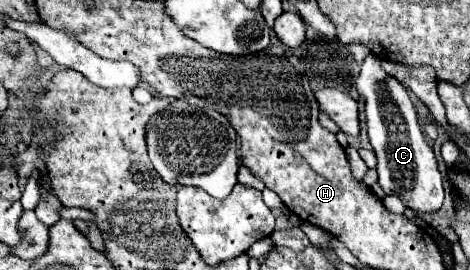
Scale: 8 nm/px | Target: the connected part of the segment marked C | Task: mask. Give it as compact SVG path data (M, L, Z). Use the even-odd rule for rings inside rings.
M368 54L362 64L362 72L356 80L356 90L366 102L366 118L368 118L368 136L378 156L378 176L380 186L386 194L398 196L408 208L414 212L436 212L444 202L444 186L442 174L438 170L436 156L432 148L426 144L422 128L418 124L416 108L408 98L404 86L388 76L380 60L374 54Z

